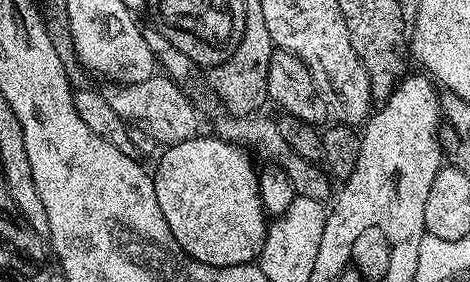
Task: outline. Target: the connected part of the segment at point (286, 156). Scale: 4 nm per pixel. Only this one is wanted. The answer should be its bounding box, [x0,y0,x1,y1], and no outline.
[214,113,333,203]

